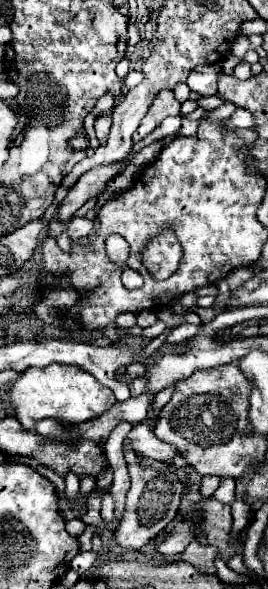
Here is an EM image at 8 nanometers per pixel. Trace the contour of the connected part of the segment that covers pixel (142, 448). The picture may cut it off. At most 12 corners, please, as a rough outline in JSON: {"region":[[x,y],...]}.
{"region":[[146,422],[130,430],[124,450],[168,462],[176,448],[158,440]]}

